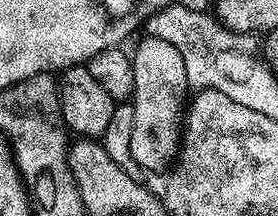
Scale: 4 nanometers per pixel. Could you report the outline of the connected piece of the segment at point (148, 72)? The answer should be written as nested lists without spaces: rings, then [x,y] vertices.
[[[158,36],[144,38],[131,55],[134,86],[131,153],[136,164],[150,174],[167,171],[177,159],[181,148],[181,122],[190,87],[184,60],[174,44],[164,42]]]

